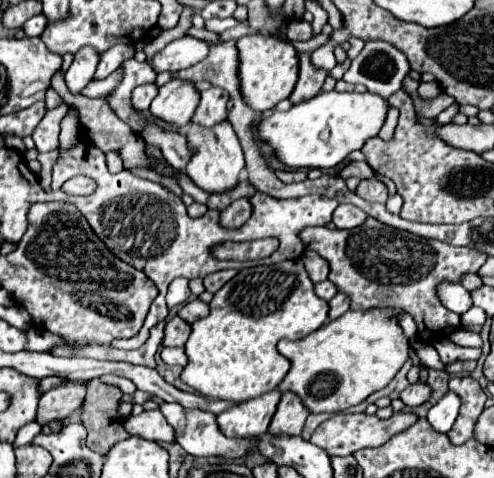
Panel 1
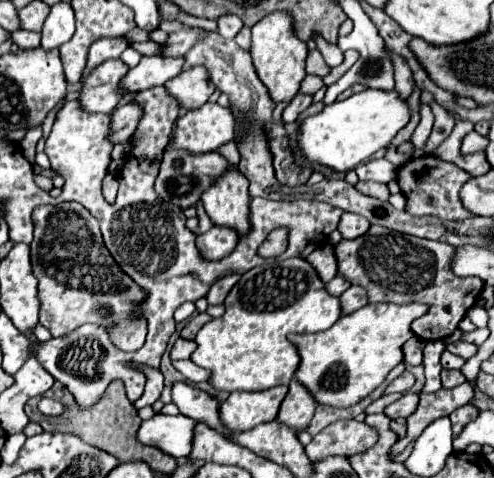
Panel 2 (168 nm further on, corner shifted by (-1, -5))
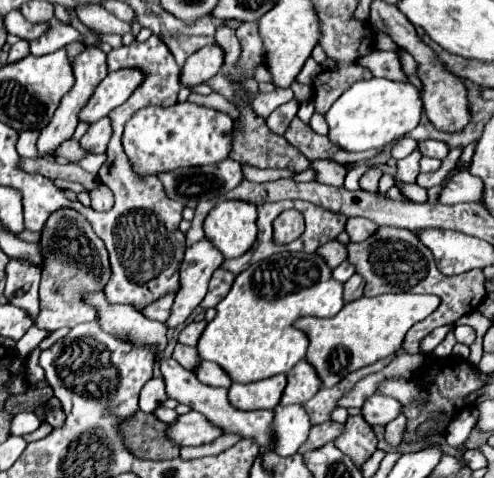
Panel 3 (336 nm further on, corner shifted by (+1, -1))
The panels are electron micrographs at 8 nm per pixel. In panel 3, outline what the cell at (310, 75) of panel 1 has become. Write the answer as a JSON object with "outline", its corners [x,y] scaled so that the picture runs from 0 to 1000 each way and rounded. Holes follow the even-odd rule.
{"outline":[[[599,209],[579,213],[579,218],[571,218],[567,226],[559,226],[559,230],[538,247],[538,259],[543,259],[543,268],[547,268],[555,280],[575,285],[583,259],[587,259],[591,247],[599,243],[599,234],[603,234],[603,213],[599,213]]]}

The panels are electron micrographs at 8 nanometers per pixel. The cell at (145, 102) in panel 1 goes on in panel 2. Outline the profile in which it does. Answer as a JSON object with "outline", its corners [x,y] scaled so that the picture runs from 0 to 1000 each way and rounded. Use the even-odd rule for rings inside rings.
{"outline":[[[263,209],[259,218],[243,222],[231,238],[227,238],[227,293],[231,297],[247,297],[259,285],[271,280],[283,247],[287,247],[287,222],[271,209]]]}

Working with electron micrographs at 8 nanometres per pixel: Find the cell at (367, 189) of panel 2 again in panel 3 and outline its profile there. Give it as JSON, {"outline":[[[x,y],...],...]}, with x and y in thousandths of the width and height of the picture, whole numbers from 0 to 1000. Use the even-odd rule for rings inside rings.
{"outline":[[[745,351],[733,372],[729,372],[729,393],[733,397],[745,397],[745,402],[765,402],[765,377],[773,368],[773,356],[769,351]]]}

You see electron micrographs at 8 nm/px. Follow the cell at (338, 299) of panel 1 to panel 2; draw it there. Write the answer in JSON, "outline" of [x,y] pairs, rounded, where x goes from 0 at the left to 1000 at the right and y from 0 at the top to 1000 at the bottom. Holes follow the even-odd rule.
{"outline":[[[709,598],[692,619],[688,619],[688,640],[692,640],[692,657],[713,657],[717,649],[741,640],[741,607],[737,603],[721,603]]]}

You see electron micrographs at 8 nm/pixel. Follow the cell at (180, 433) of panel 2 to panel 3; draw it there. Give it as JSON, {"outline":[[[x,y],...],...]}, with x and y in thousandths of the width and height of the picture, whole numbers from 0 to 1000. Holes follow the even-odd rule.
{"outline":[[[393,858],[364,870],[360,883],[340,895],[340,912],[364,933],[409,933],[437,921],[445,908],[453,908],[449,895],[421,883],[417,870]]]}

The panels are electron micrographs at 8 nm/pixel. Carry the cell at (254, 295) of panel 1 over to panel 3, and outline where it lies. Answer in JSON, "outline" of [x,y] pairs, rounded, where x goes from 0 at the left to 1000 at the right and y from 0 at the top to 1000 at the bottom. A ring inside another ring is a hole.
{"outline":[[[563,527],[538,544],[526,544],[486,569],[470,594],[462,619],[437,636],[437,661],[421,674],[413,699],[401,711],[401,736],[409,753],[437,757],[449,766],[474,799],[522,799],[571,778],[583,778],[599,757],[619,745],[623,703],[611,690],[599,690],[591,678],[607,661],[648,661],[664,665],[684,657],[696,644],[692,628],[692,590],[672,582],[672,561],[648,531],[619,527]]]}

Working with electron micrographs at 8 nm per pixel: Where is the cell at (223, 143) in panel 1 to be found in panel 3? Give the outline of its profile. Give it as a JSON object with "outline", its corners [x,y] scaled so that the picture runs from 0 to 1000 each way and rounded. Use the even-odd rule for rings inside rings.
{"outline":[[[449,418],[413,460],[413,490],[453,544],[482,540],[518,506],[518,435],[490,418]]]}

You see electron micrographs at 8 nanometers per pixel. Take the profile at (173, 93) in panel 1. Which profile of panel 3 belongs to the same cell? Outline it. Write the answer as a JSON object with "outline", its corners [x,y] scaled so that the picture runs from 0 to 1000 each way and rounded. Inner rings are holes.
{"outline":[[[421,92],[377,126],[364,172],[372,180],[413,176],[449,142],[449,134],[453,134],[453,105],[441,92]]]}

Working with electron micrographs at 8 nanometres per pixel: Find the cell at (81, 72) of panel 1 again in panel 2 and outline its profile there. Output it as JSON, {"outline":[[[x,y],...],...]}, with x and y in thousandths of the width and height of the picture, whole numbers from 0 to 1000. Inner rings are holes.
{"outline":[[[206,79],[206,84],[194,84],[178,105],[178,126],[174,126],[174,142],[166,151],[166,167],[174,167],[182,146],[190,146],[211,126],[243,121],[243,113],[255,100],[259,100],[259,84],[255,79]]]}

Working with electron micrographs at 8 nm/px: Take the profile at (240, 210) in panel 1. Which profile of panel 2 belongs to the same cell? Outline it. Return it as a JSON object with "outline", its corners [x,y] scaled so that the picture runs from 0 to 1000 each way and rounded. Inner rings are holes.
{"outline":[[[429,473],[417,490],[401,494],[397,510],[409,527],[413,540],[421,544],[441,544],[462,536],[482,502],[482,485],[466,473]]]}

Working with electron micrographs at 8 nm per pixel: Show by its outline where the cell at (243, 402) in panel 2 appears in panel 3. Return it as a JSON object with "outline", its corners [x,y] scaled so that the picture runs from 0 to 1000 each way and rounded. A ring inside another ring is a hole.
{"outline":[[[579,782],[551,787],[543,795],[522,795],[510,803],[474,799],[462,816],[466,841],[486,858],[530,858],[555,854],[579,812]]]}

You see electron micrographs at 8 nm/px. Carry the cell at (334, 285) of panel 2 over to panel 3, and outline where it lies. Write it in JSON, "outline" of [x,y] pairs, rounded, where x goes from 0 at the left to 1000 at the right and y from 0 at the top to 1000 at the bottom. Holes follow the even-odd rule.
{"outline":[[[696,544],[684,561],[676,561],[676,565],[672,565],[672,577],[676,577],[680,586],[688,586],[688,590],[700,590],[717,569],[721,569],[717,552],[709,552],[704,544]]]}

